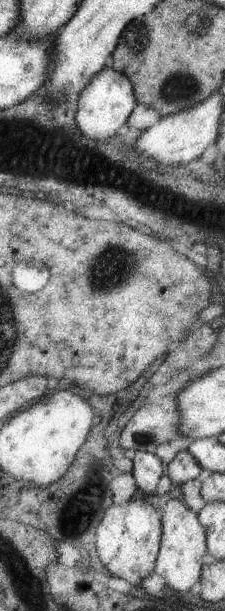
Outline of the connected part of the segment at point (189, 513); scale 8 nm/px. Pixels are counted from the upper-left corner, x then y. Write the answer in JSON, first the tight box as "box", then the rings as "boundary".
{"box":[153,500,207,592],"boundary":[[[168,500],[160,516],[161,536],[153,572],[158,574],[163,579],[163,583],[172,590],[188,592],[190,587],[199,580],[201,574],[202,556],[207,551],[205,532],[198,523],[197,514],[178,500]]]}

